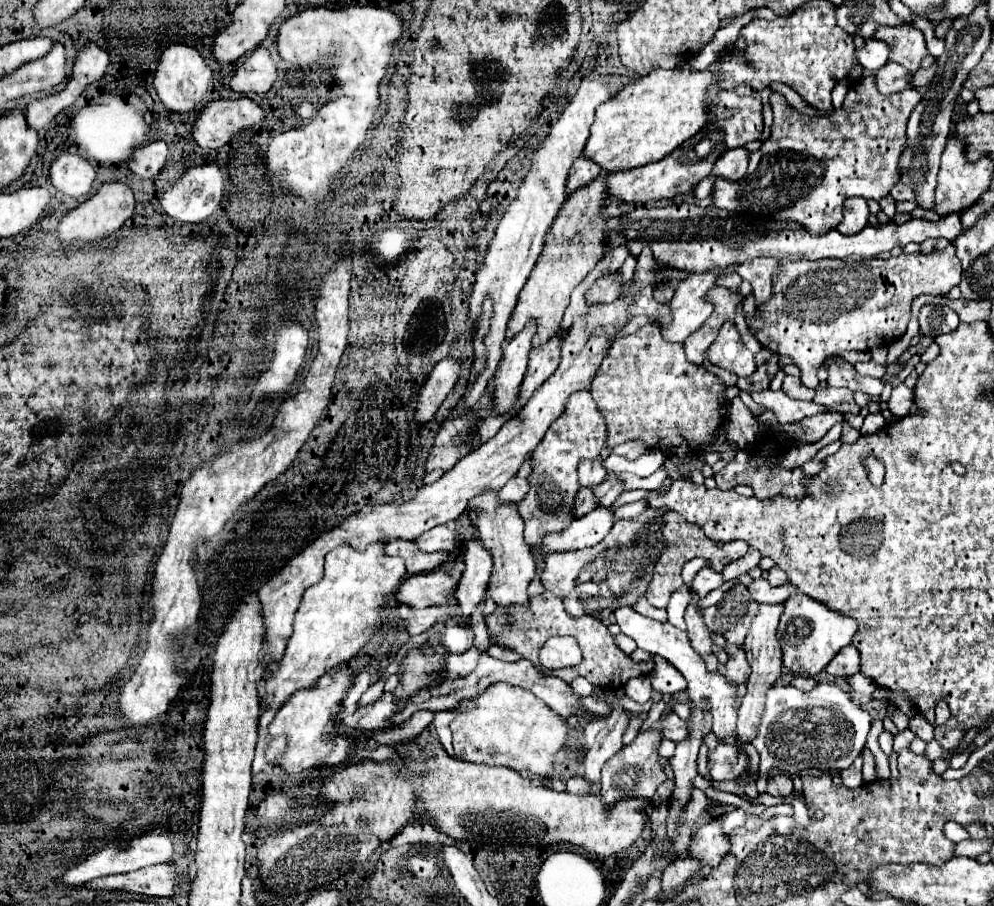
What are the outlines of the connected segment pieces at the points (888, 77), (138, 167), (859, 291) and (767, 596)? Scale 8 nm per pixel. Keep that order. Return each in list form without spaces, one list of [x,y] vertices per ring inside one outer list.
[[[887,63],[871,75],[875,77],[875,85],[883,95],[909,89],[909,75],[905,75],[905,67],[897,67],[897,63]]]
[[[153,141],[133,151],[133,155],[127,159],[127,167],[141,179],[153,179],[161,173],[165,159],[167,159],[167,143]]]
[[[949,243],[943,251],[929,255],[901,253],[899,257],[845,257],[845,259],[817,259],[817,261],[791,261],[779,259],[779,269],[773,273],[771,299],[757,305],[755,313],[747,319],[751,335],[769,351],[793,357],[801,369],[805,387],[817,387],[817,369],[825,357],[841,353],[843,349],[869,351],[875,345],[891,345],[905,331],[911,319],[911,303],[919,295],[945,295],[961,281],[961,263],[955,255],[955,245]]]
[[[755,579],[753,583],[747,585],[751,599],[757,603],[781,603],[785,601],[789,595],[793,595],[797,589],[791,583],[785,583],[781,587],[771,587],[767,581],[763,579]]]

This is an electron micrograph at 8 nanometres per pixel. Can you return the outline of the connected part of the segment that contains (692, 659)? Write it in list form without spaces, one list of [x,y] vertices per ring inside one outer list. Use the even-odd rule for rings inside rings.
[[[621,605],[619,609],[615,609],[615,619],[617,625],[621,627],[621,631],[631,637],[639,649],[659,655],[665,661],[669,661],[687,681],[687,695],[691,703],[707,703],[709,701],[709,711],[713,715],[713,733],[723,739],[723,737],[735,737],[735,723],[737,723],[737,709],[733,707],[735,703],[735,687],[725,679],[725,675],[721,675],[719,671],[709,673],[705,663],[699,659],[699,655],[693,651],[693,647],[689,645],[689,637],[685,631],[673,627],[671,623],[661,623],[655,621],[651,617],[639,615],[631,605]],[[733,689],[733,691],[731,691]],[[729,715],[733,715],[733,729],[727,727],[727,719]]]

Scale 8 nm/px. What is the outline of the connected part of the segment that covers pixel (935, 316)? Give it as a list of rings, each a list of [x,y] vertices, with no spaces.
[[[925,305],[919,313],[919,325],[923,335],[937,337],[953,331],[959,325],[959,317],[947,305]]]

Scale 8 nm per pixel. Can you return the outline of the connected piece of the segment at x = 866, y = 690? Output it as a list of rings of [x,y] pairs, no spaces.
[[[855,673],[853,677],[849,677],[847,683],[849,683],[849,687],[851,687],[851,691],[853,691],[855,695],[871,697],[871,693],[875,691],[875,683],[873,683],[869,677],[861,675],[861,673]]]

